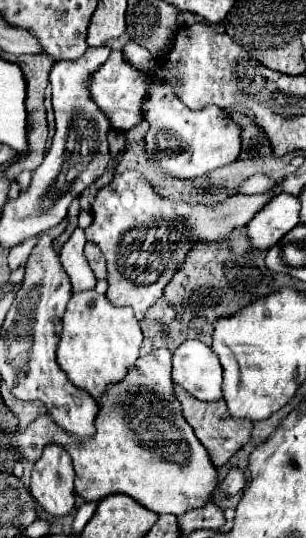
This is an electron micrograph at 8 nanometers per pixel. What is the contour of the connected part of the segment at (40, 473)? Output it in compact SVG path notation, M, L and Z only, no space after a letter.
M49 443L31 469L31 493L35 501L53 517L71 513L75 505L75 471L71 457L59 443Z

